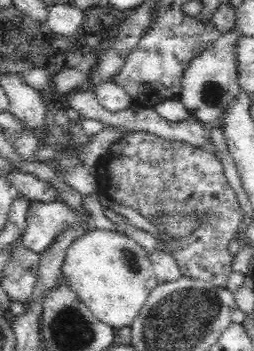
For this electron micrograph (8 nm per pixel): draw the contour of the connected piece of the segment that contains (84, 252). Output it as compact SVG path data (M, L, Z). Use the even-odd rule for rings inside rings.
M95 228L76 238L67 249L62 264L62 278L64 278L69 289L77 293L77 297L95 317L115 330L123 328L123 326L130 326L143 308L151 290L158 285L153 265L149 260L149 254L137 241L126 235L122 229L110 231Z

